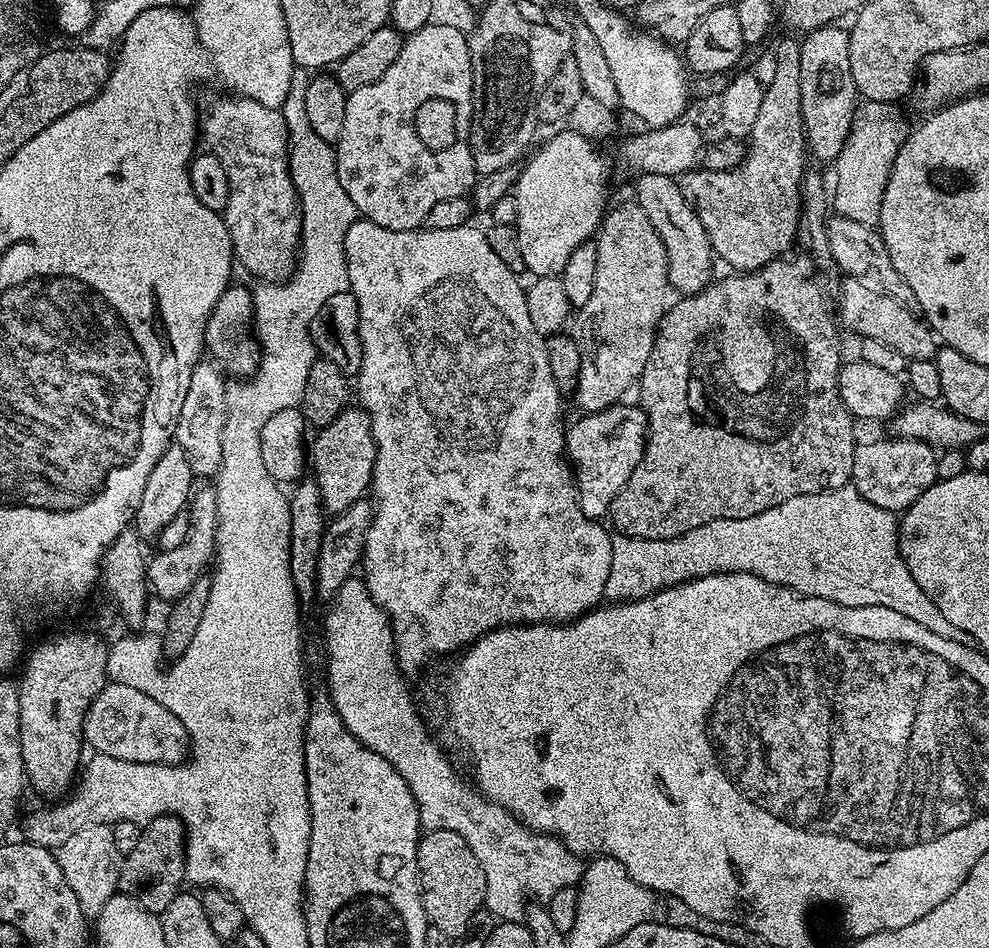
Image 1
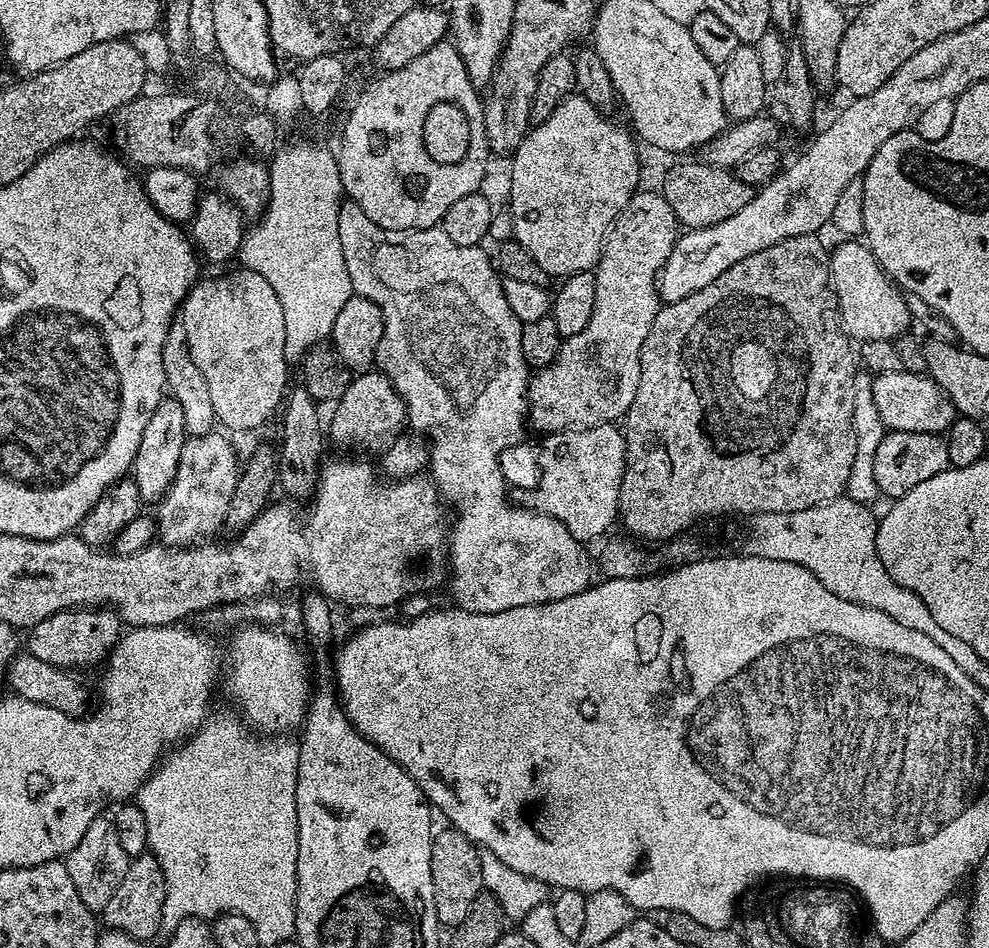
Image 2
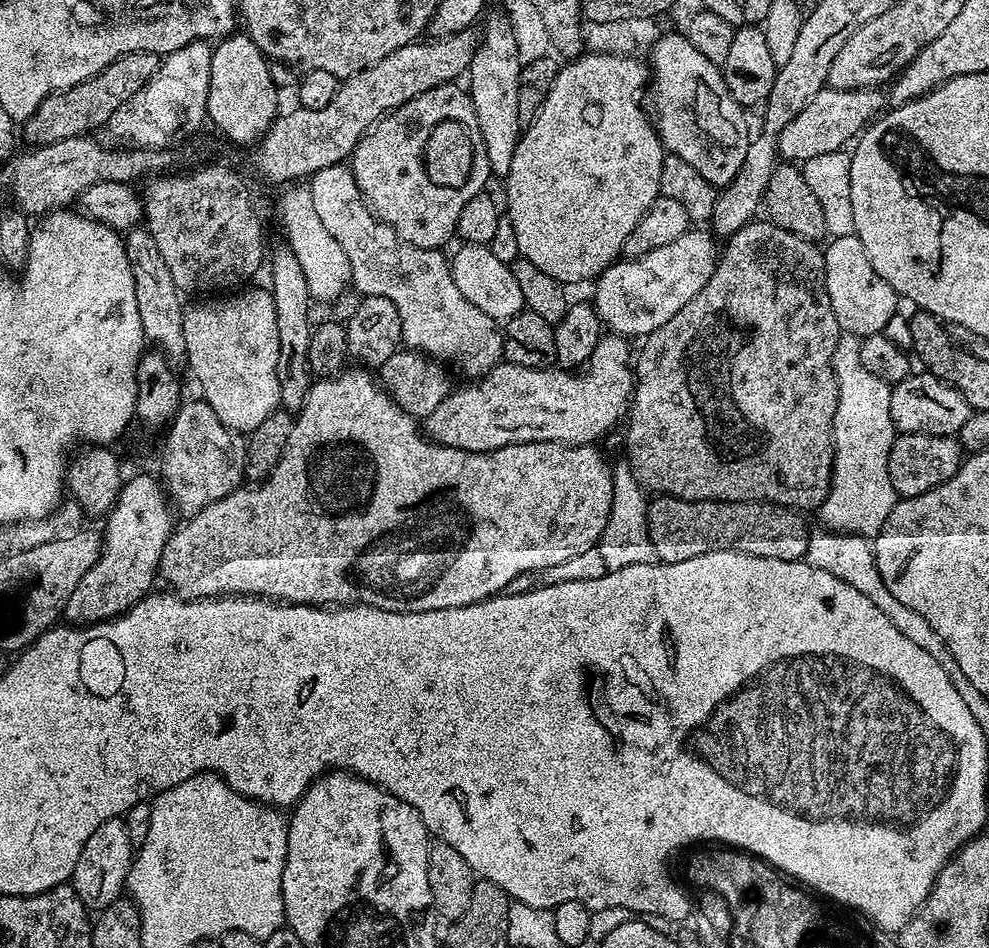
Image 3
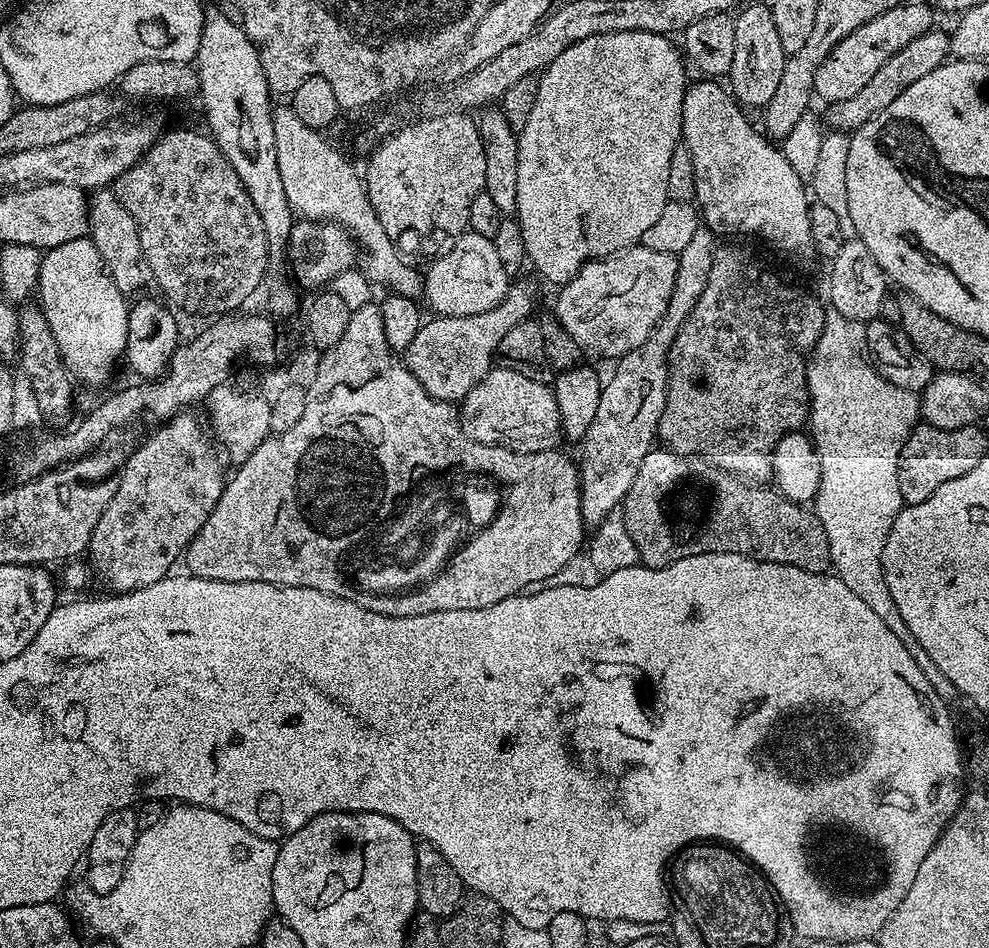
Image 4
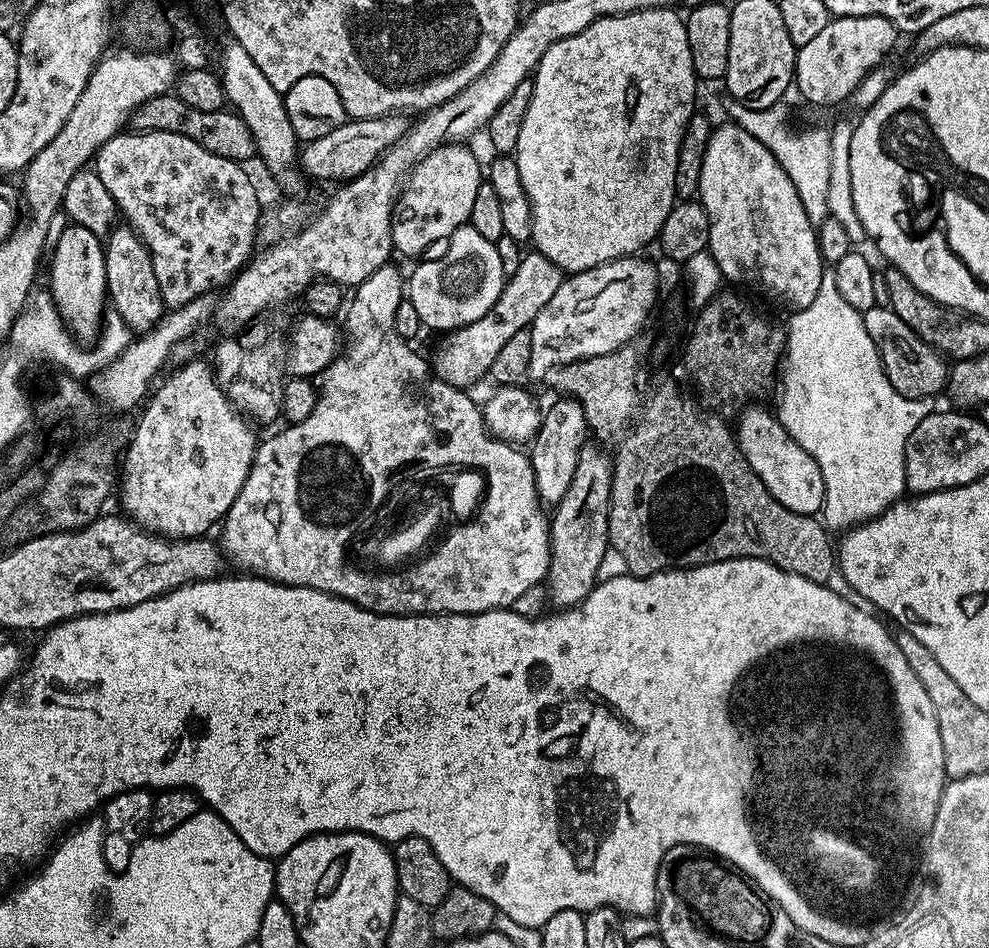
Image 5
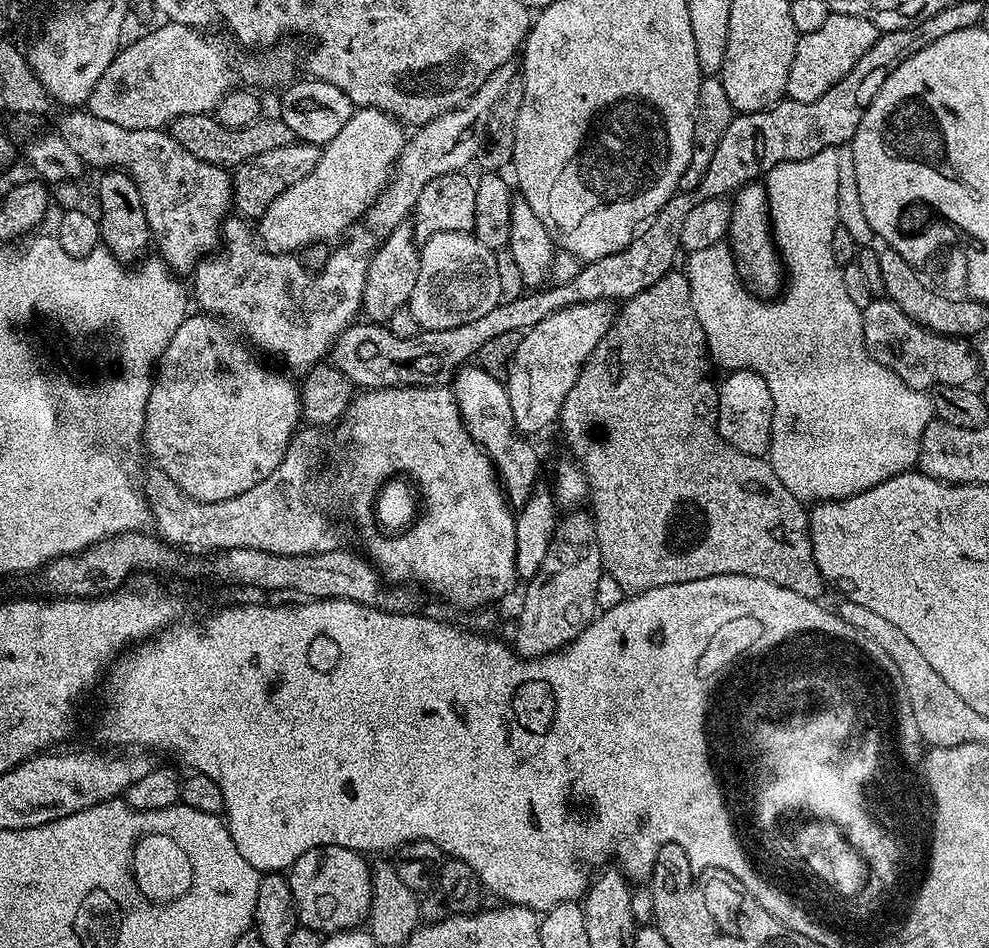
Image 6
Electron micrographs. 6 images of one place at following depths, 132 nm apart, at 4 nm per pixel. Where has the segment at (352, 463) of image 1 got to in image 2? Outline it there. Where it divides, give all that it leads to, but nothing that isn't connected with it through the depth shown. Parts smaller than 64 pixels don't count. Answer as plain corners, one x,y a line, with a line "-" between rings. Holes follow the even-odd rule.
379,370
362,372
353,375
350,386
346,386
346,394
335,401
332,421
327,421
326,432
340,448
361,448
361,453
382,454
394,446
394,442
406,428
404,403
394,390
390,378
386,378

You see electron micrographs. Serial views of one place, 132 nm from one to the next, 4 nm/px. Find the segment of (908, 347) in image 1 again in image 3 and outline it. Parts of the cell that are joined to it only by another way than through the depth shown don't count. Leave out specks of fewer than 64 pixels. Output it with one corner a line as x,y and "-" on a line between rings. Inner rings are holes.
856,235
833,236
827,244
823,249
826,294
830,294
830,306
834,306
834,318
838,318
841,333
863,338
883,332
886,322
898,310
896,291
870,266
866,246

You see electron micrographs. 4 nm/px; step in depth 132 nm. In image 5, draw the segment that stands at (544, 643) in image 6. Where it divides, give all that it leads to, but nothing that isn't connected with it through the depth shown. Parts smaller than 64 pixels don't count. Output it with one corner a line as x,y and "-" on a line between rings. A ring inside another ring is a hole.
592,446
585,447
580,453
578,467
574,469
570,490
566,490
550,516
550,562
546,585
548,584
548,596
552,599
553,609
573,608
583,602
596,587
602,554
606,554
610,547
608,511
611,493
612,460

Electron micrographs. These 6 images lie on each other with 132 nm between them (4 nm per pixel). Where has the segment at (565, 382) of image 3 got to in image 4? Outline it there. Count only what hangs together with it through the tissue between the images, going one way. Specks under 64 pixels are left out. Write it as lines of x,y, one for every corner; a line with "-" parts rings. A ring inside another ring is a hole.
493,366
482,378
482,382
478,382
478,386
474,386
474,390
470,390
470,394
466,394
463,400
459,401
458,411
462,430
470,438
474,438
474,442
493,444
515,452
550,452
559,445
556,443
562,440
555,391
534,378
526,378
526,374
518,374
518,370

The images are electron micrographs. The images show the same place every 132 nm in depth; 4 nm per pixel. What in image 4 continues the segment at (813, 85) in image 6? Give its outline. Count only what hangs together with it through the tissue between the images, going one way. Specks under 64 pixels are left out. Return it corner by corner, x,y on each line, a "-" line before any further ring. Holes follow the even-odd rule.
901,2
897,8
870,18
870,22
846,34
846,38
842,38
842,42
838,42
838,46
834,46
834,50
830,50
830,54
817,66
814,74
815,95
819,99
821,96
825,105
831,106
858,94
858,90
862,90
862,86
866,86
866,82
870,82
870,78
874,78
874,74
878,74
878,70
890,58
894,58
894,54
898,54
902,46
914,42
918,34
933,31
933,9
929,8
924,4

